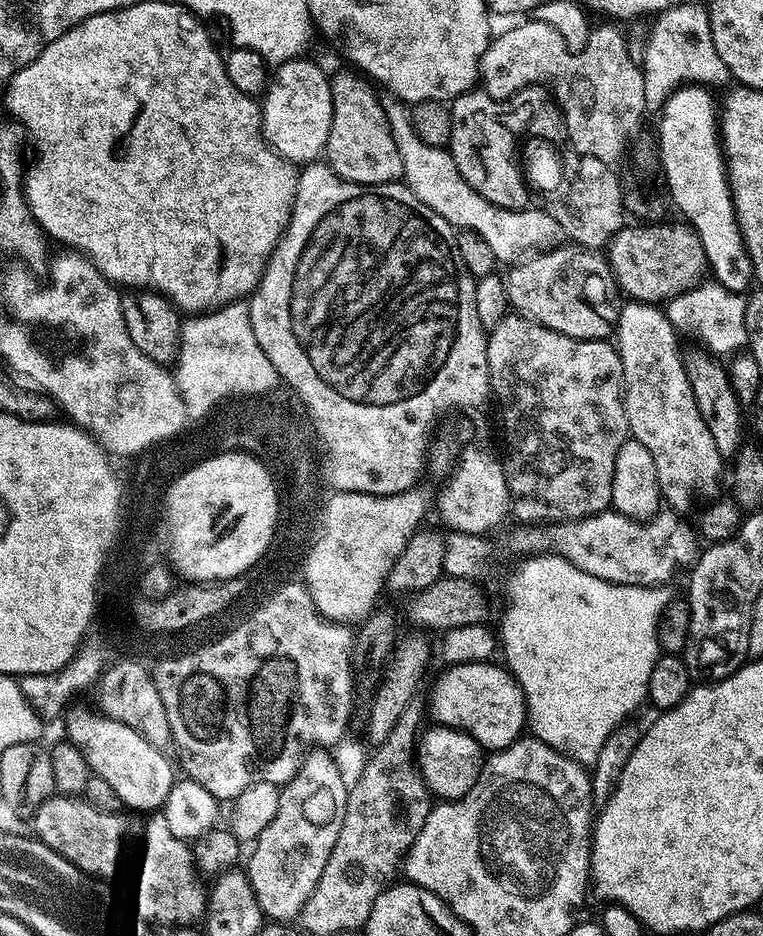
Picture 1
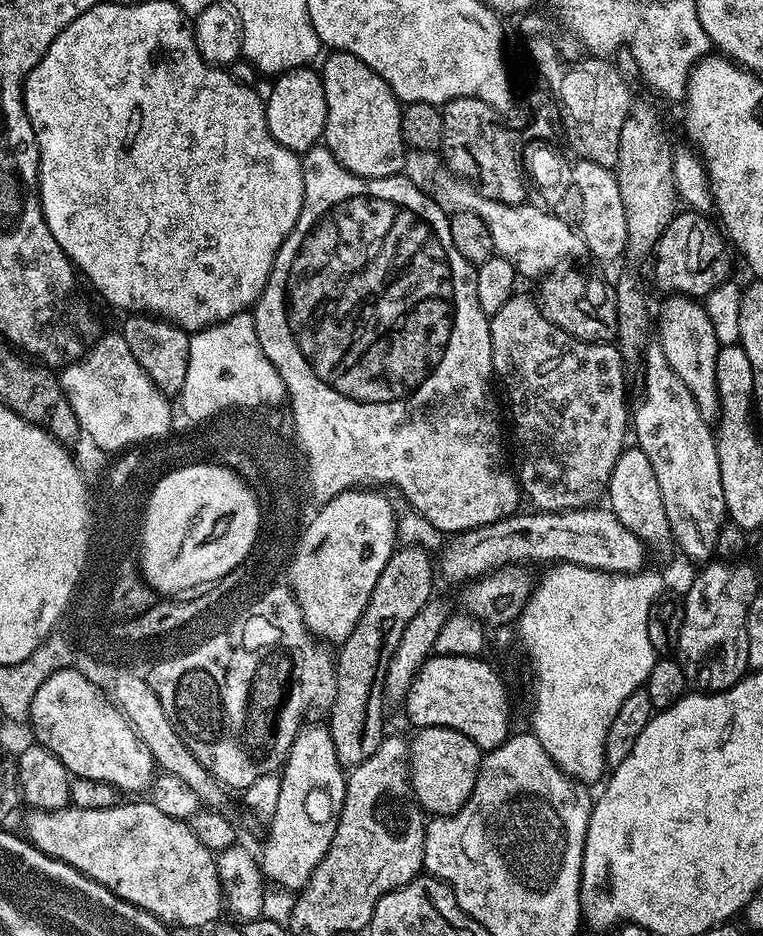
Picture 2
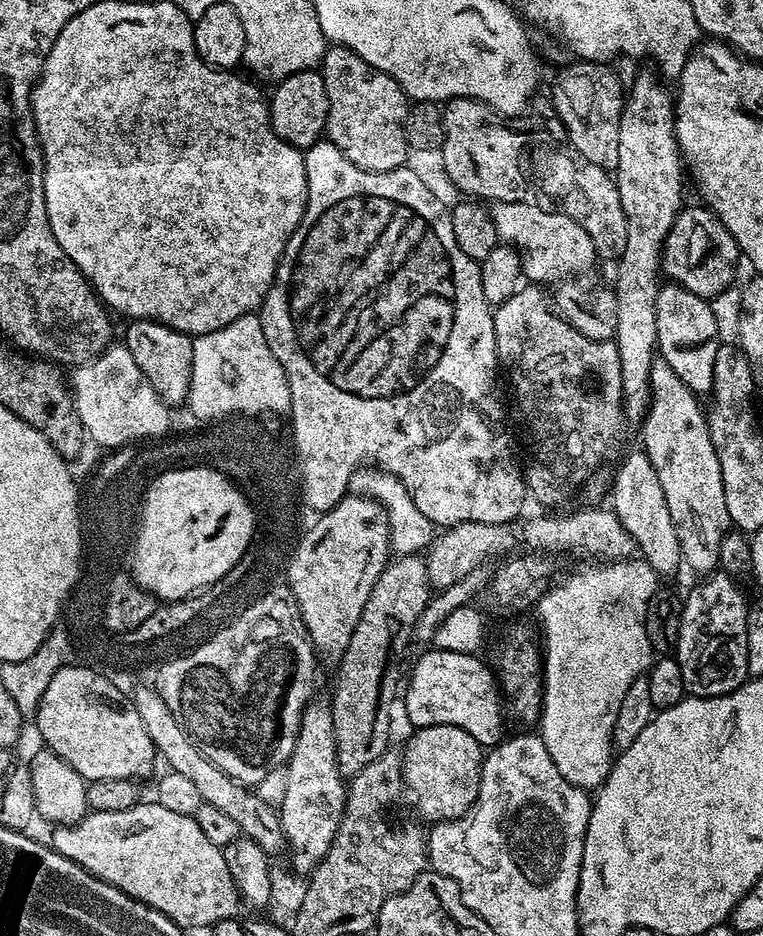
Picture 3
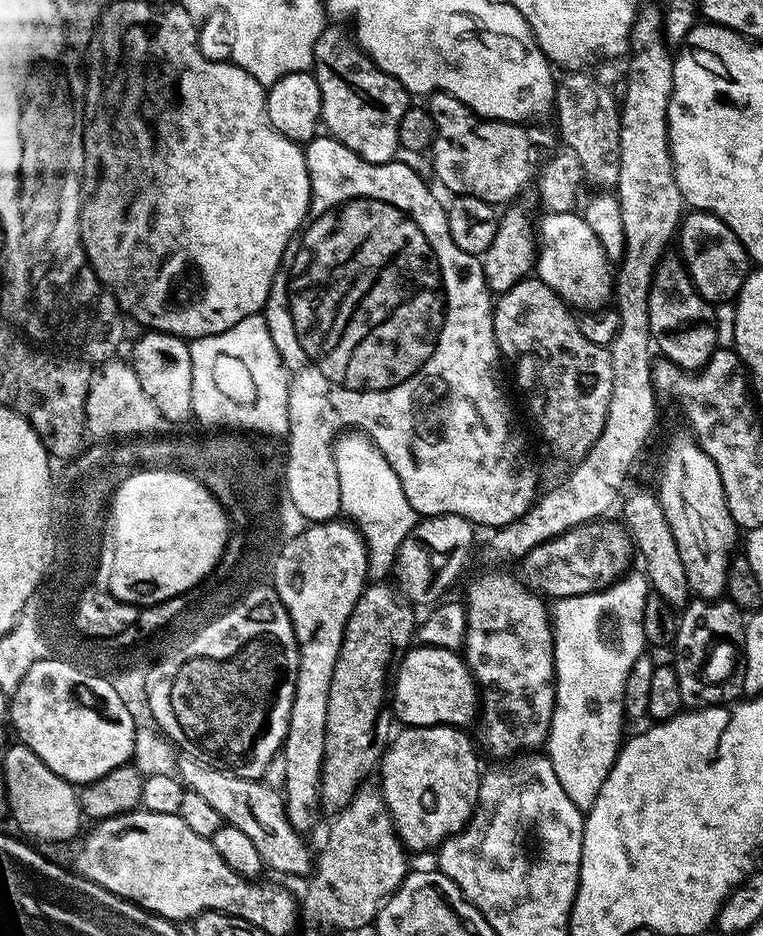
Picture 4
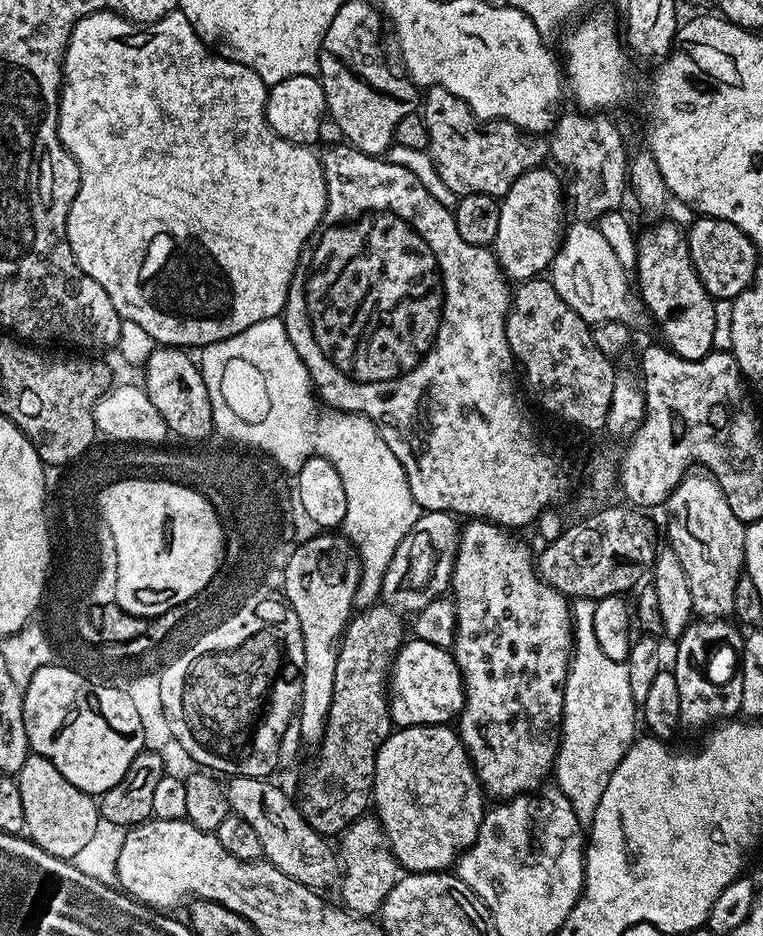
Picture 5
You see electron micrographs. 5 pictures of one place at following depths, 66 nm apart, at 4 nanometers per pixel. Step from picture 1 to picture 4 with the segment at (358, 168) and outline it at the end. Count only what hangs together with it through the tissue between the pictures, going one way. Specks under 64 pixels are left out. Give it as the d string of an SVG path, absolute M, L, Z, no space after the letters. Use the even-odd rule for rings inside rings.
M336 36L333 40L329 38L321 39L319 47L316 49L316 63L314 65L314 75L318 82L318 90L322 94L322 110L324 115L322 117L322 124L325 129L332 135L338 142L342 142L346 146L350 146L350 150L354 150L354 154L358 154L366 162L371 164L390 164L397 159L398 153L401 149L399 140L399 126L403 120L403 116L410 107L410 94L404 87L399 84L396 79L390 74L386 74L374 61L370 59L367 52L356 43L355 39L344 36Z

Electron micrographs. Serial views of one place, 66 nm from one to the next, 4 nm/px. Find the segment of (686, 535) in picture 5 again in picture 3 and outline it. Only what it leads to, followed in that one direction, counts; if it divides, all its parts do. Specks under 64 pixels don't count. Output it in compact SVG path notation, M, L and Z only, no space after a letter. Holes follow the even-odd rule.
M659 358L653 360L650 370L652 383L652 400L648 404L648 415L639 429L644 439L642 450L650 458L650 466L654 466L654 474L658 474L658 482L662 485L662 494L666 494L666 507L670 509L670 518L674 522L674 530L678 530L680 554L685 565L688 564L700 574L711 574L717 571L720 559L718 550L722 546L722 538L730 530L728 511L726 510L726 494L722 486L722 470L718 462L718 454L712 445L708 433L708 422L698 401L697 393L692 392L670 370L670 366Z

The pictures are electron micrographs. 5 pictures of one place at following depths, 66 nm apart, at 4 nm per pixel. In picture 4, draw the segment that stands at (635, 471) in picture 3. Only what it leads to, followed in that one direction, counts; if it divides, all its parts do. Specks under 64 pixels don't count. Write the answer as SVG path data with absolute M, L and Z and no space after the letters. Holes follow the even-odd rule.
M636 488L630 492L622 500L622 508L624 504L622 520L631 531L639 559L640 556L644 559L642 571L649 589L655 595L666 598L666 602L670 602L672 608L683 609L690 600L686 566L682 566L682 554L678 554L678 542L674 542L674 534L670 534L670 522L666 522L666 514L662 514L660 497L655 491L647 492L644 488Z

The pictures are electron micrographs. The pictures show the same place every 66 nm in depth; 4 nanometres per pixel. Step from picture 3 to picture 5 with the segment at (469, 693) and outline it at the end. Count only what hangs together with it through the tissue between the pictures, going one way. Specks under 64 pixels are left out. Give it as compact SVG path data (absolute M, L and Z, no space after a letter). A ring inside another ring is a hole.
M415 638L405 639L400 645L390 673L388 709L393 725L401 728L419 724L451 725L459 717L464 705L464 680L447 648L430 646Z

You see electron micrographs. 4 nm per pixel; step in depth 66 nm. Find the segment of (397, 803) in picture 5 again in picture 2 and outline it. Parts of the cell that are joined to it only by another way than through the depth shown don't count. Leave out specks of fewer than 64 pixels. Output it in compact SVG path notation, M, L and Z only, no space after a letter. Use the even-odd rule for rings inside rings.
M421 728L410 740L412 790L425 813L452 816L467 802L480 777L482 750L466 734L449 728Z

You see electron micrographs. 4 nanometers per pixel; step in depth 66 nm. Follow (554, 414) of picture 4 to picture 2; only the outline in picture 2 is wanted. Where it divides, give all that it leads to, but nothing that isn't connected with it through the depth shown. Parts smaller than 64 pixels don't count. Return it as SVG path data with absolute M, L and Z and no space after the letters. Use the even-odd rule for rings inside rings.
M514 294L498 314L494 314L488 321L490 330L490 350L492 351L492 370L502 383L508 387L512 395L512 428L516 431L516 440L520 443L520 472L518 471L518 483L523 499L533 505L533 509L541 512L573 512L575 508L590 508L597 503L596 500L605 495L608 483L614 470L614 462L618 462L620 453L626 447L626 441L630 436L630 404L624 401L624 364L620 361L621 349L612 342L593 342L580 340L577 336L571 336L566 330L562 330L552 319L545 316L539 303L528 296Z

